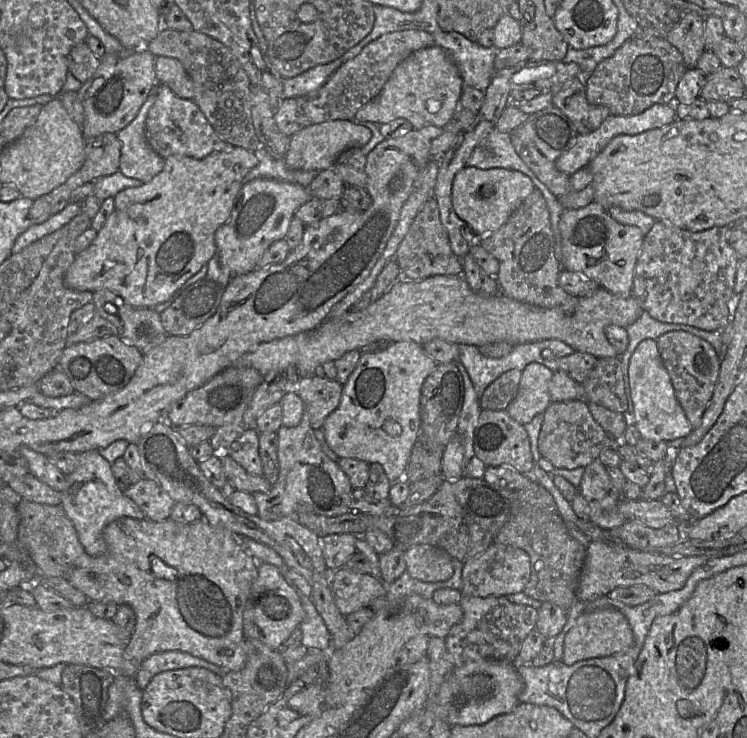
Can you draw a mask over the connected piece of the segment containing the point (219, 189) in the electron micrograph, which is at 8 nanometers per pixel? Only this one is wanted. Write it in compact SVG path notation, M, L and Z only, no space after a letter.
M230 147L229 150L215 151L202 159L188 156L171 155L165 158L164 167L148 183L138 187L129 187L119 191L114 198L114 210L107 218L103 227L97 232L97 236L90 245L76 255L64 275L64 285L75 291L97 291L107 289L119 295L123 300L136 308L153 308L157 304L170 300L178 292L185 282L196 274L209 260L216 255L215 232L229 218L235 203L236 196L243 185L243 179L247 173L259 162L258 156L241 147Z

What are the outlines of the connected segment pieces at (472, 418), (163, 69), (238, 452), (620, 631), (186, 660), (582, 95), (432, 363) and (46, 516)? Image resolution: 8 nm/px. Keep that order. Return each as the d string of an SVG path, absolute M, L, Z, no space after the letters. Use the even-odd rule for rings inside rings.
M458 359L456 366L460 371L464 382L464 402L459 417L458 434L462 437L464 446L464 470L465 466L475 456L474 433L482 411L480 398L477 396L473 383L464 365Z
M157 56L155 58L155 73L158 83L168 86L178 97L193 98L193 81L177 59Z
M246 428L230 444L228 455L249 473L263 476L263 465L259 455L259 432L256 429Z
M615 607L597 609L582 614L564 640L562 662L572 665L581 660L601 658L630 648L634 634L627 618Z
M162 651L143 660L136 672L135 681L137 686L143 690L151 679L160 672L193 666L206 668L219 675L230 672L230 670L223 670L221 667L187 652Z
M582 77L574 78L554 91L552 104L571 120L579 134L593 132L611 115L606 106L588 102Z
M413 341L392 342L378 351L361 351L357 366L343 384L338 407L327 416L321 427L329 447L339 458L353 458L368 464L381 464L391 483L403 479L412 448L421 431L421 389L425 379L437 366L438 363L424 351L422 345ZM387 422L398 423L401 426L401 433L390 435L384 429Z
M22 499L16 506L20 517L18 543L29 554L38 574L47 577L67 579L69 572L76 567L76 561L85 554L75 527L61 505L51 506Z

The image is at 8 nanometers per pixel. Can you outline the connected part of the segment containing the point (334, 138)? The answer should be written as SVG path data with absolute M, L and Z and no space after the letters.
M334 120L304 127L290 137L284 161L288 168L296 170L332 169L338 156L346 149L361 148L369 142L372 132L353 120Z

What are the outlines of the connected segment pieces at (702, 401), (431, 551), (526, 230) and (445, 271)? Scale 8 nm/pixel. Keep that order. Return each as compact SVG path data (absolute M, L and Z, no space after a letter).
M670 331L656 341L663 364L670 375L675 396L694 430L699 427L713 395L719 377L720 357L709 342L686 331Z
M428 544L412 546L404 552L406 571L423 582L439 582L453 576L453 558L443 549Z
M536 187L497 231L480 238L477 242L499 261L497 281L503 294L567 315L575 312L580 297L567 293L558 284L558 277L565 269L555 254L555 237L545 198Z
M430 198L413 220L409 231L400 243L395 262L407 280L423 280L436 275L457 275L463 273L463 260L457 257L450 245L448 233L440 220L438 203Z

